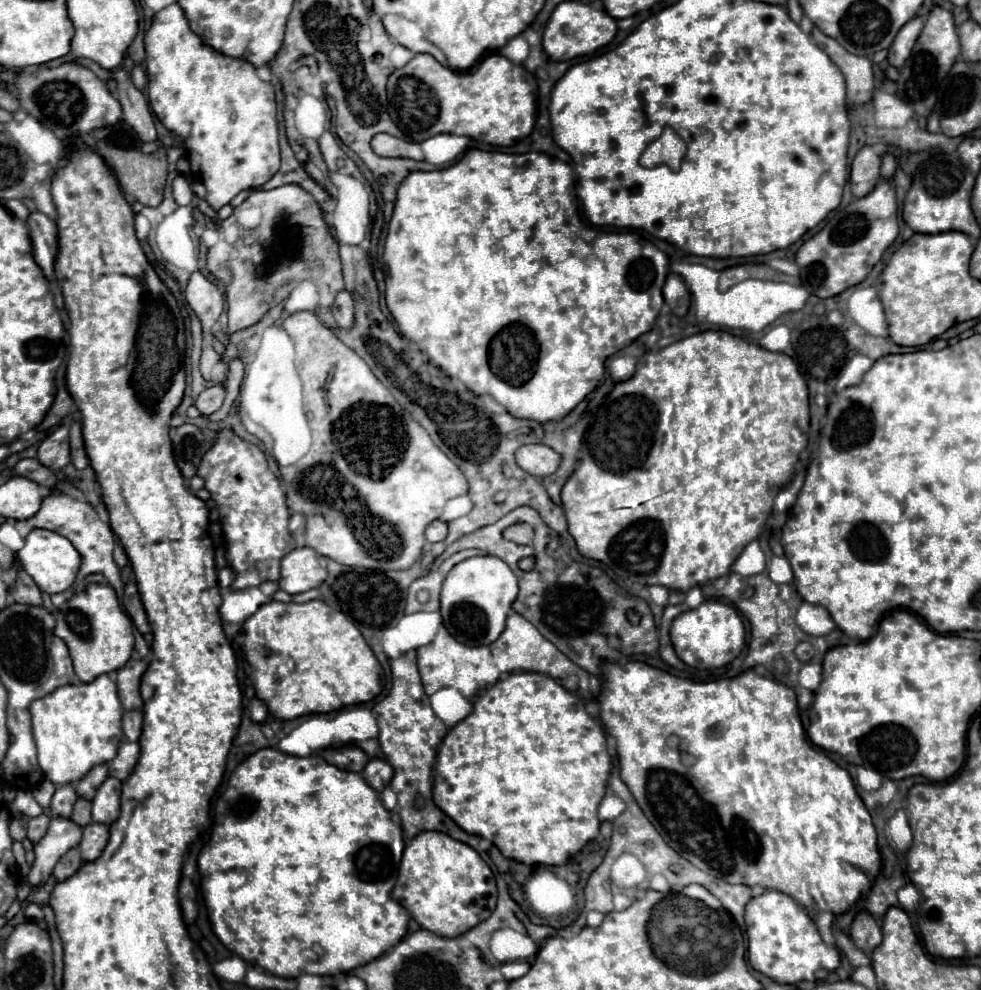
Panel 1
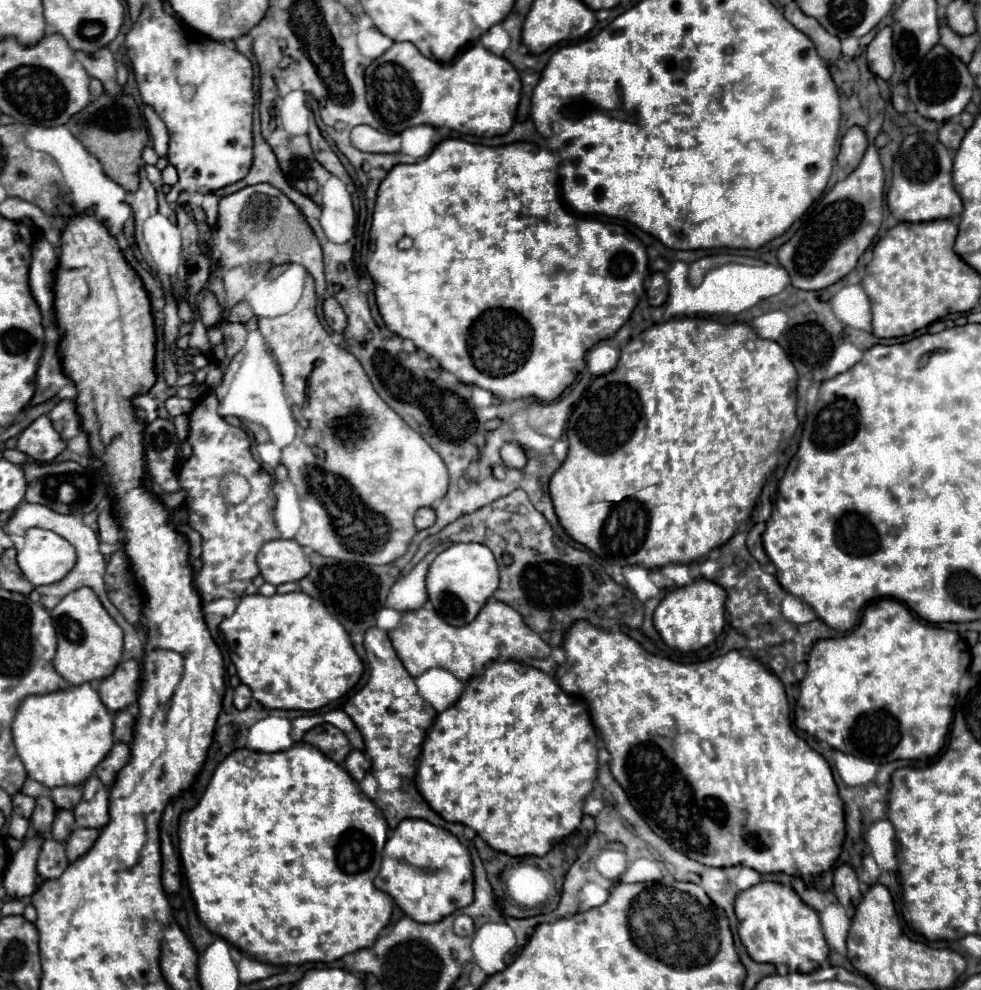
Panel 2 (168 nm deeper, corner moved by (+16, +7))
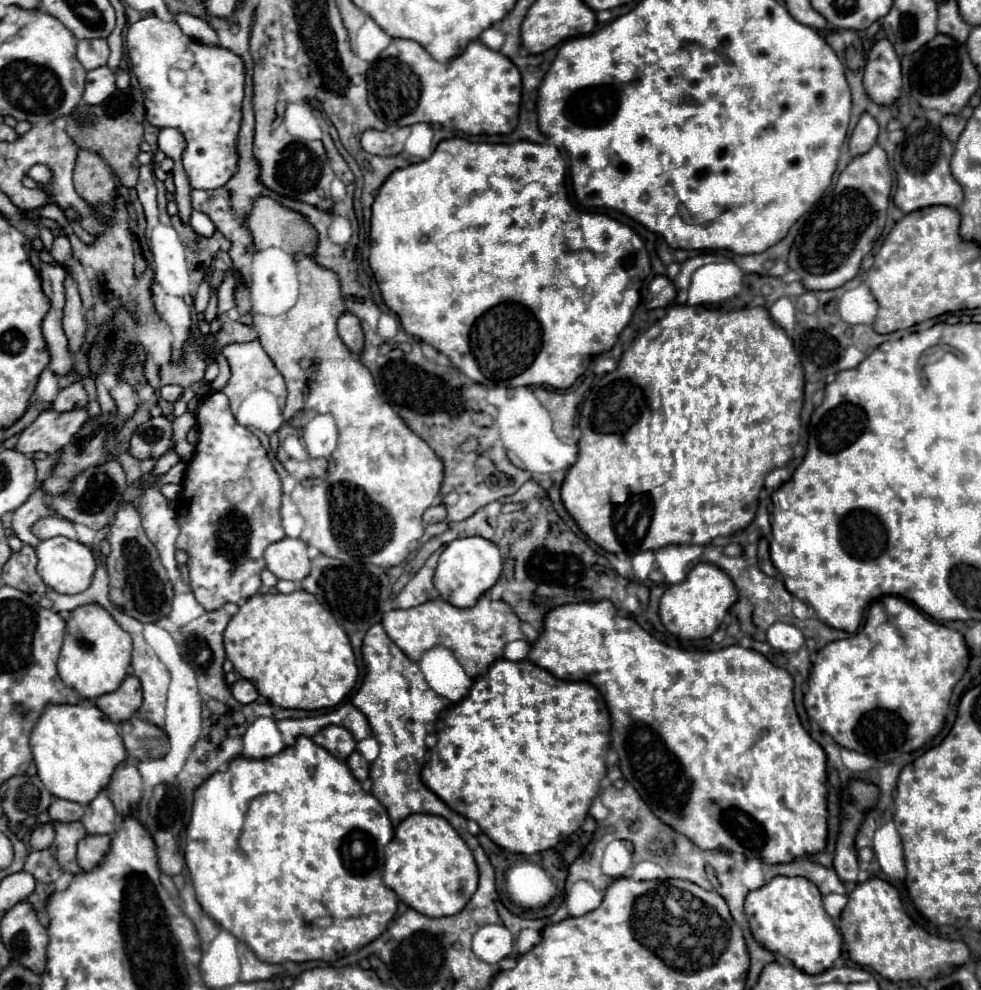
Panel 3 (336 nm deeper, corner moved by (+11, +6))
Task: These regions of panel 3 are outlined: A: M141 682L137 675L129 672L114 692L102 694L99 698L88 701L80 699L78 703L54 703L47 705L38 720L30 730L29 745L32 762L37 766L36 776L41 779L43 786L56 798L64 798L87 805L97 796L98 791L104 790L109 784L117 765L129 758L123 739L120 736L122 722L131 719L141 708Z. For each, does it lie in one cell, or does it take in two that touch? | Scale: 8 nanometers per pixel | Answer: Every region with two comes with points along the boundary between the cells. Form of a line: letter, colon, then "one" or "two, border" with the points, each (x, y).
A: two, border (93, 701), (107, 717), (119, 726)

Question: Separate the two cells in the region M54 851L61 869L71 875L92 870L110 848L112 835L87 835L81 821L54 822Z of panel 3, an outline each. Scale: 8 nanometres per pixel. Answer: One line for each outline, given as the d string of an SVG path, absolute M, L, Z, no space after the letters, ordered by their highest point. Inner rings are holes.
M81 821L54 822L55 840L52 851L54 851L57 862L61 869L71 875L81 872L76 860L78 843L85 838L87 831Z
M88 834L78 843L76 860L81 871L92 870L102 862L106 851L110 848L112 835Z

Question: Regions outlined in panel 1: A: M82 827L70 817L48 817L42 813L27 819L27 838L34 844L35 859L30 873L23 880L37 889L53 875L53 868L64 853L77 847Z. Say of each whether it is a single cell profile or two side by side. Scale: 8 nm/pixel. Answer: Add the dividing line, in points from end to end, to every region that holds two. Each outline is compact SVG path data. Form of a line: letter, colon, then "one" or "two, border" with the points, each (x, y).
A: two, border (50, 817), (44, 835), (35, 845)

